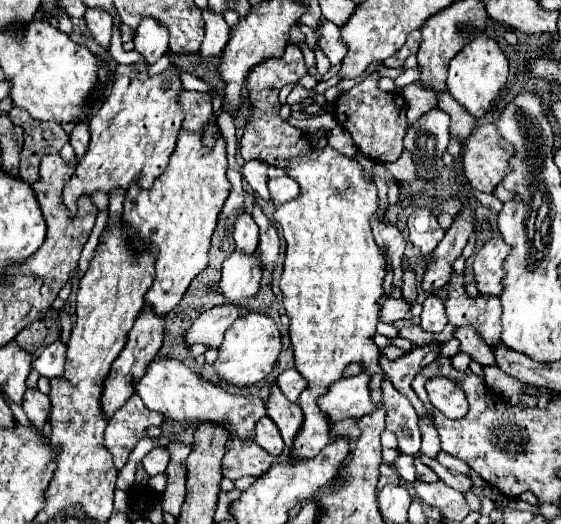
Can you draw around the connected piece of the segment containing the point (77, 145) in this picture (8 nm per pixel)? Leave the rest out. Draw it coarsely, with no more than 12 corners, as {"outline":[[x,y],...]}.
{"outline":[[81,122],[73,128],[71,146],[77,158],[87,152],[89,126]]}

